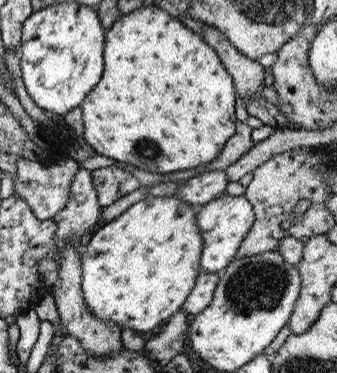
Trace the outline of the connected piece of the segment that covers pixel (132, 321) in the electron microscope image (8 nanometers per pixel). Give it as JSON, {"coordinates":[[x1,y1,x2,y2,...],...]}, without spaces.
{"coordinates":[[145,196,141,201,130,205,115,219,98,227,82,244,80,259,80,288,83,301,92,316,112,324,131,329,142,334,163,325,175,311,182,307,190,294,199,269,199,255,202,250,202,237,196,224,197,208,175,196]]}

